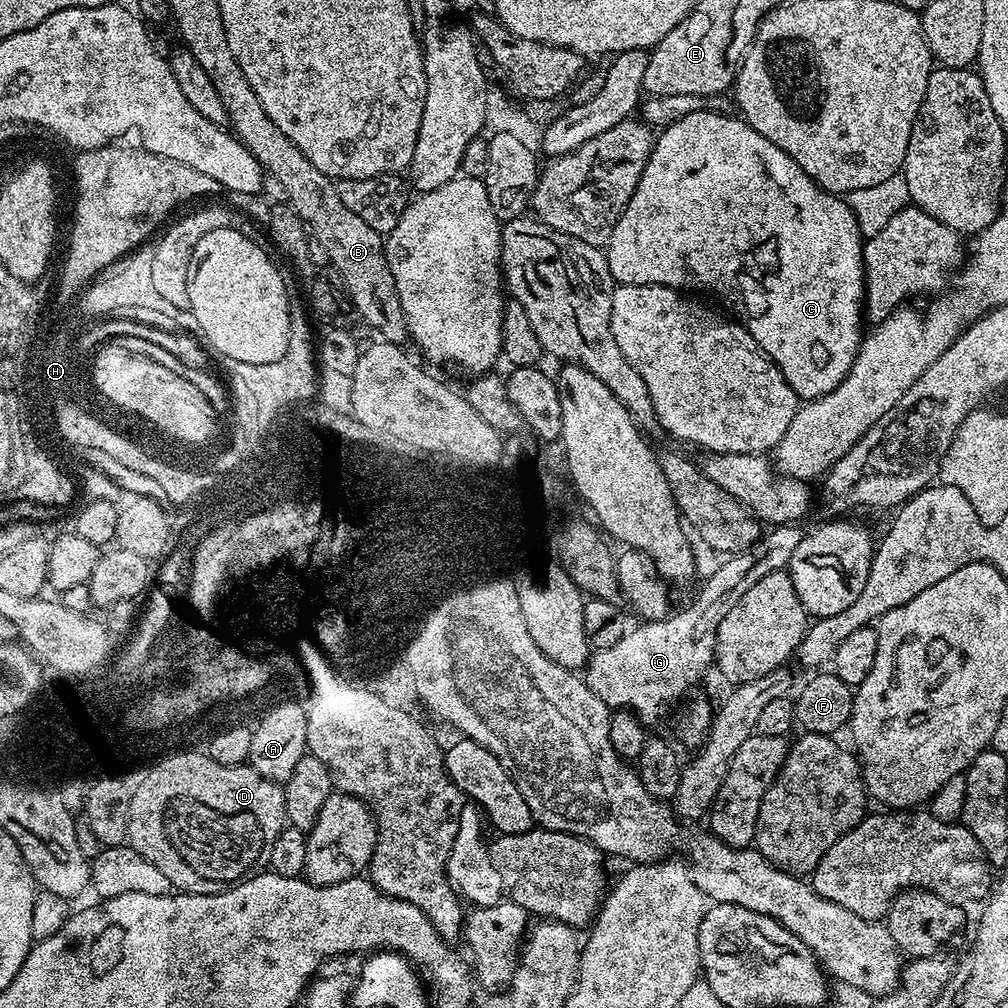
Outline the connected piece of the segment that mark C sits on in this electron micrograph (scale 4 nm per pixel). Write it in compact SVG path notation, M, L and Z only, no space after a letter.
M706 111L686 114L686 118L674 122L655 137L652 153L642 170L642 178L626 210L612 228L606 255L610 274L616 284L661 284L677 290L701 288L704 292L713 292L729 308L727 311L744 325L760 351L778 366L790 390L794 390L801 401L817 400L819 396L830 394L830 390L837 388L842 378L846 378L857 352L860 351L860 316L862 320L864 303L864 240L847 199L835 192L828 192L825 188L819 188L806 174L806 170L802 170L802 166L798 166L798 162L790 158L790 154L778 150L778 146L774 146L770 138L762 138L758 130L735 115Z

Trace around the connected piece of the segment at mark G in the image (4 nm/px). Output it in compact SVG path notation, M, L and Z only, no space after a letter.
M796 522L775 525L749 548L725 555L721 559L724 561L705 578L696 597L681 612L673 611L660 620L637 623L637 628L629 627L618 642L595 649L582 672L590 690L594 690L609 709L627 709L648 726L659 716L666 715L668 707L675 700L683 701L684 692L690 691L703 678L704 671L713 667L718 626L734 597L754 586L765 572L787 569L790 554L794 554L798 542L806 535L805 529L800 527Z

